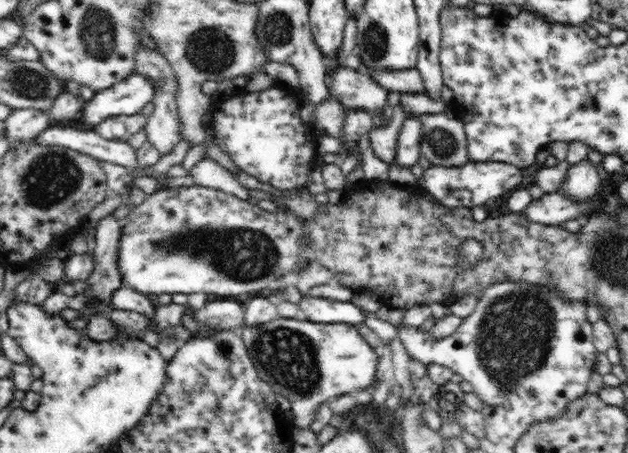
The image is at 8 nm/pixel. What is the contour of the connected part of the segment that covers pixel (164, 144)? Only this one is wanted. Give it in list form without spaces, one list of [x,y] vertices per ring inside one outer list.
[[[136,46],[136,56],[134,57],[136,57],[135,72],[149,78],[155,86],[155,93],[151,100],[155,107],[144,126],[147,140],[158,148],[161,155],[168,154],[174,150],[174,146],[182,139],[182,121],[180,121],[178,105],[176,105],[176,92],[178,92],[176,73],[174,73],[174,69],[172,69],[166,58],[156,50],[144,46],[137,48]]]

